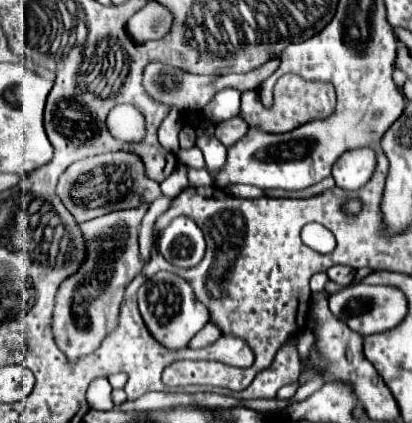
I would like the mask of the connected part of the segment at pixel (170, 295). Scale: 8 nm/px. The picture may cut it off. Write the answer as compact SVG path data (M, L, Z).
M160 271L154 277L150 277L138 291L138 305L140 305L140 313L142 319L150 331L150 335L164 345L166 349L178 351L184 349L188 345L188 341L210 321L208 309L196 301L192 287L188 287L188 283L168 271Z

